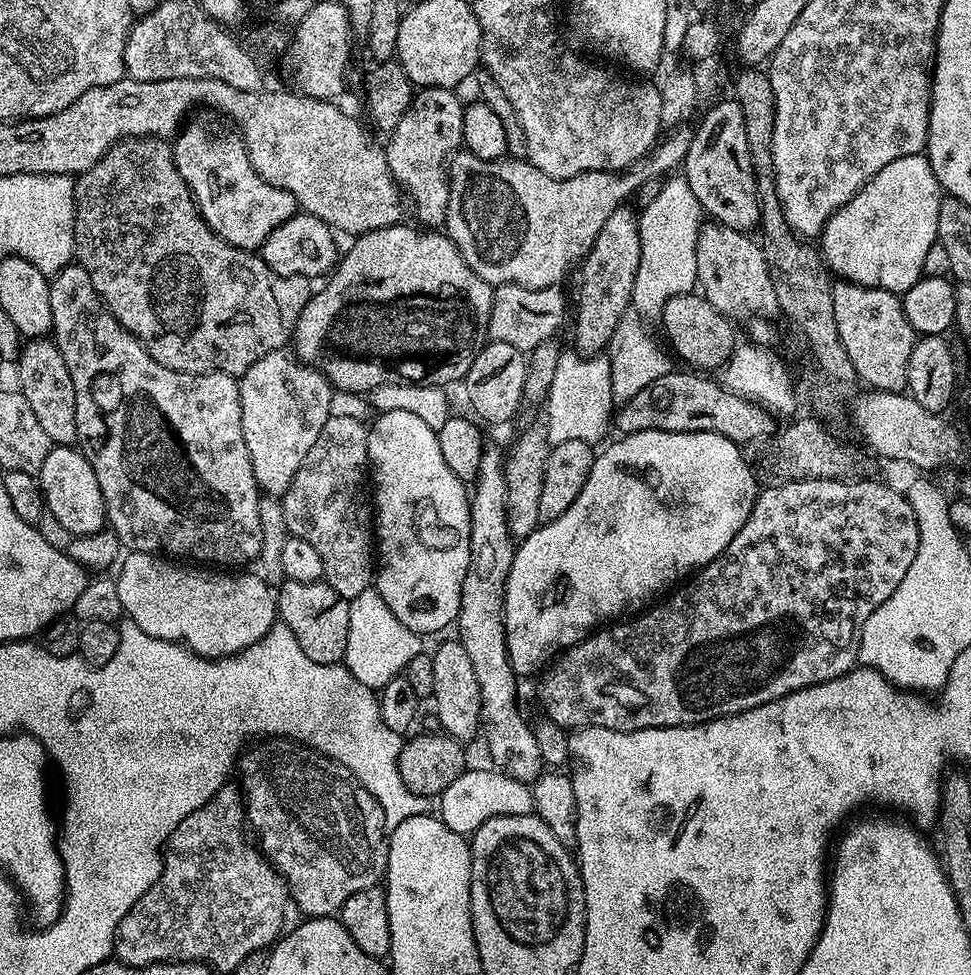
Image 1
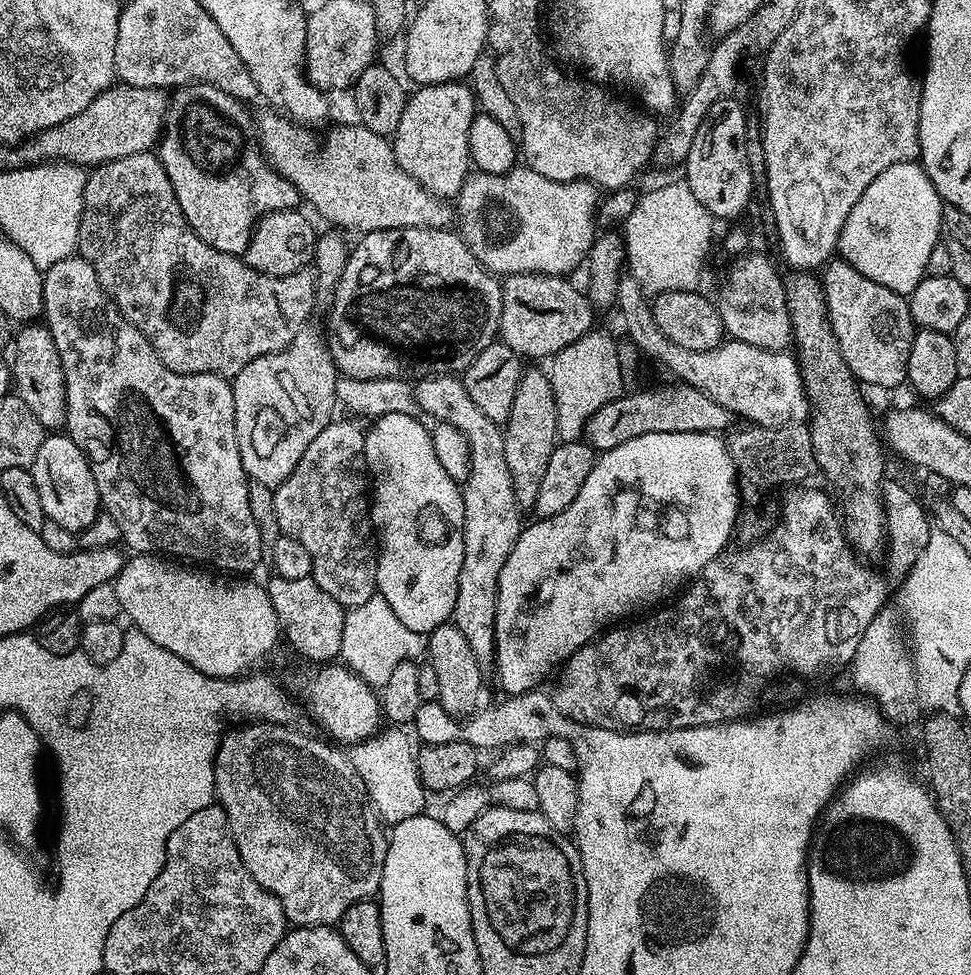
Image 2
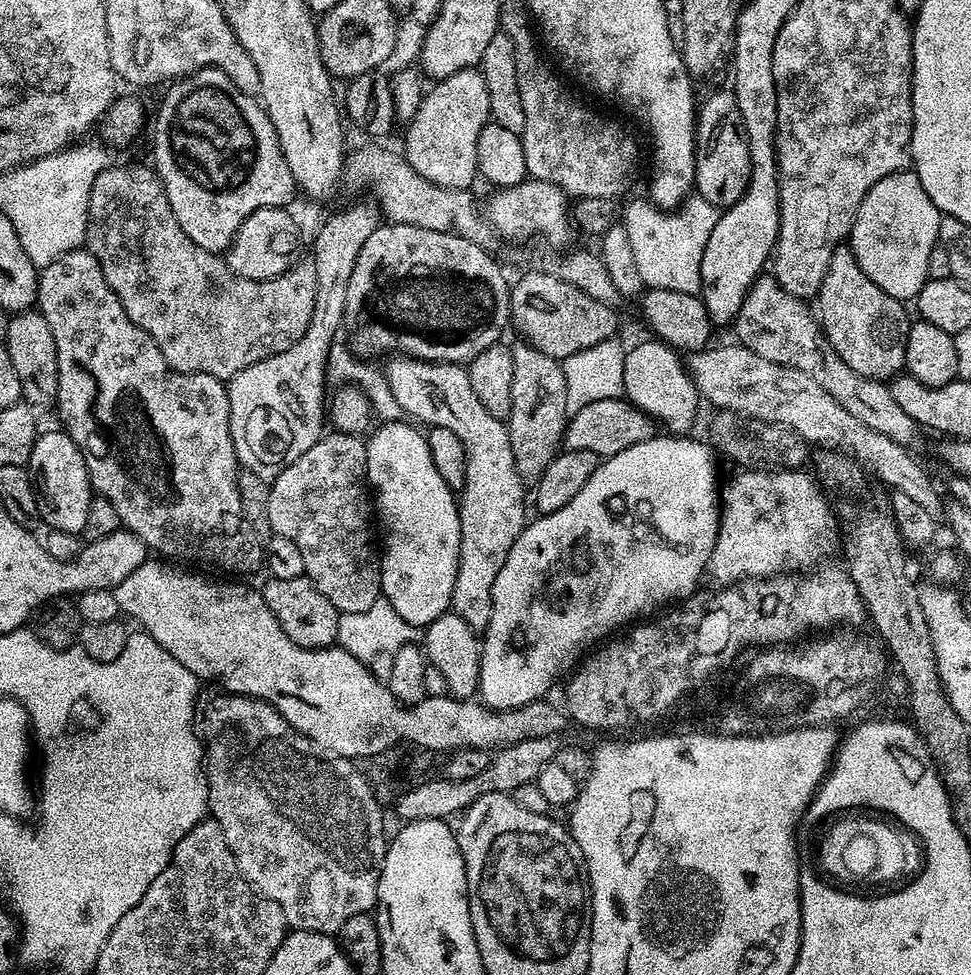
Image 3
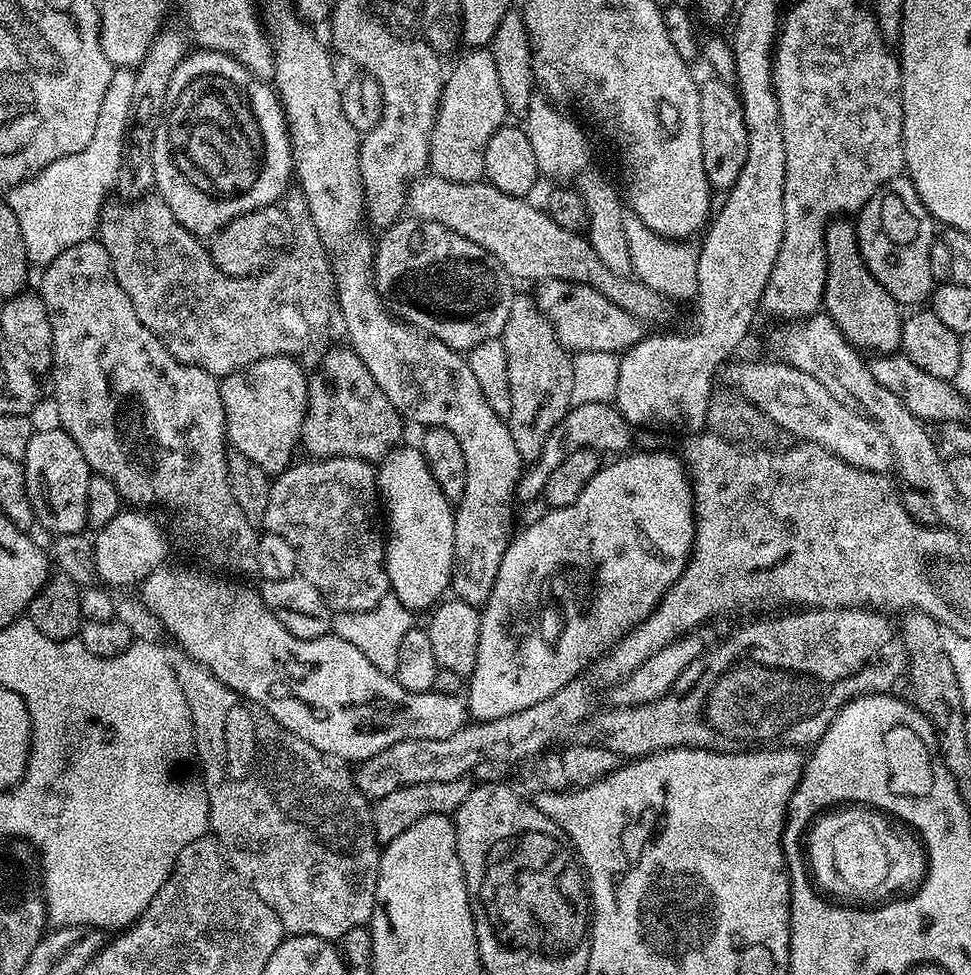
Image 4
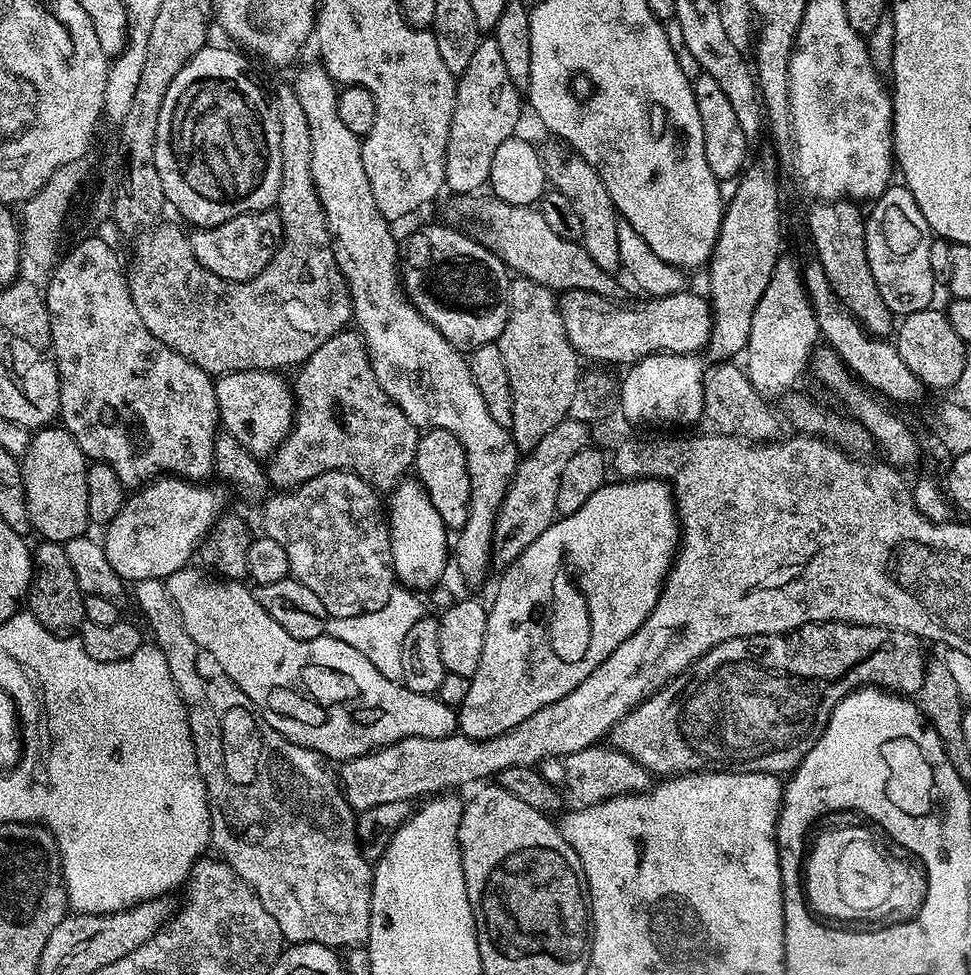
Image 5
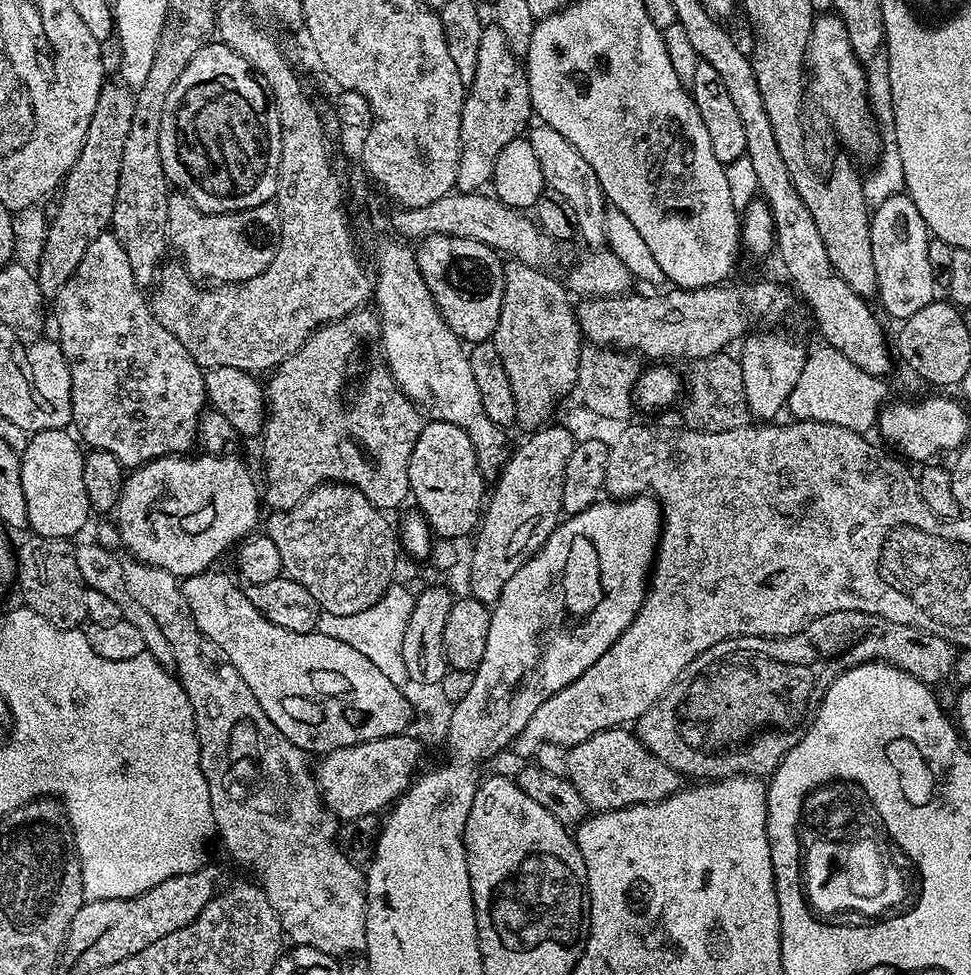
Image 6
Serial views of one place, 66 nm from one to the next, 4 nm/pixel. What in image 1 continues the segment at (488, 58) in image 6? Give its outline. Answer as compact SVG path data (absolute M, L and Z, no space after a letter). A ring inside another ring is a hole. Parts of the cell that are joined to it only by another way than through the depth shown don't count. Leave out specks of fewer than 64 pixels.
M422 88L419 89L413 95L410 106L406 110L406 114L402 114L402 122L398 122L398 126L393 130L392 133L387 137L388 144L384 148L384 156L388 160L388 165L390 166L390 174L396 179L397 184L400 185L401 189L406 193L407 199L410 201L412 199L412 204L416 207L416 216L421 220L419 223L423 225L425 229L436 230L444 224L444 219L446 218L446 210L448 209L448 174L447 167L450 157L463 145L464 135L462 134L462 118L464 117L464 110L466 107L465 101L460 101L456 97L457 93L450 88Z

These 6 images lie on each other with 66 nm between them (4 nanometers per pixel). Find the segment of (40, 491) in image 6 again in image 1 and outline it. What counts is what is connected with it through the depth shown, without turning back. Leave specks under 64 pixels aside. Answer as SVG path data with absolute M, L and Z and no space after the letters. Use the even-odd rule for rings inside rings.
M53 446L50 454L46 454L46 462L38 473L40 488L44 491L44 507L54 514L72 536L85 536L105 531L104 499L98 486L98 478L94 478L94 470L83 452L76 446Z

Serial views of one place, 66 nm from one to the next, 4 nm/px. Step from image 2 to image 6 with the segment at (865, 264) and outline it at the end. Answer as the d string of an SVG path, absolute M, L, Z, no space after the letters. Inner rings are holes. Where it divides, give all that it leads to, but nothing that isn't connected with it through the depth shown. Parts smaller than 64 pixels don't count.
M907 194L888 197L875 205L871 217L870 246L874 246L878 301L880 300L881 306L896 319L896 322L902 322L910 318L910 314L918 314L922 306L926 306L938 296L938 281L926 258L930 233L922 214L918 214L918 206L914 206Z

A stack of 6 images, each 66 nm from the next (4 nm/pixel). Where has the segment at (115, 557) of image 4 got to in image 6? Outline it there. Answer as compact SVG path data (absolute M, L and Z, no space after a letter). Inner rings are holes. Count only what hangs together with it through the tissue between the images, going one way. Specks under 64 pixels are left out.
M233 454L196 455L163 456L129 471L114 513L119 543L128 547L132 555L129 557L141 564L158 566L178 578L209 571L228 547L231 549L244 537L253 535L262 509L261 493L256 493L257 477L256 480L252 477L251 470L238 457Z

